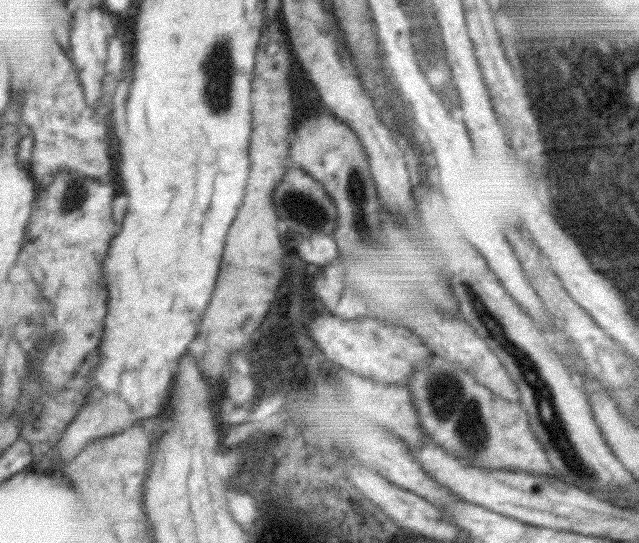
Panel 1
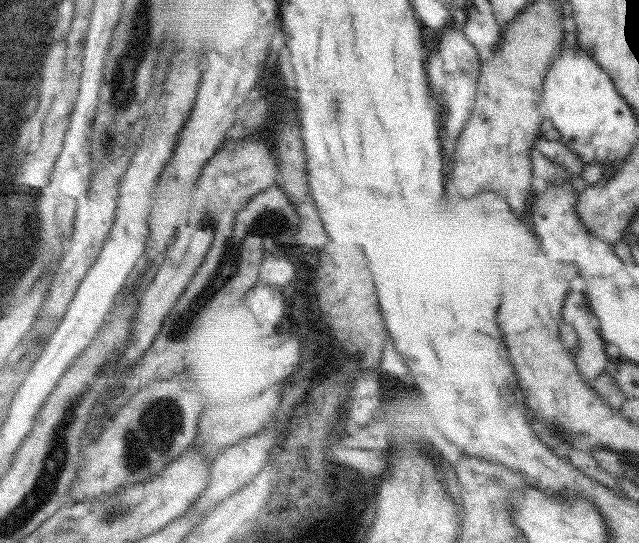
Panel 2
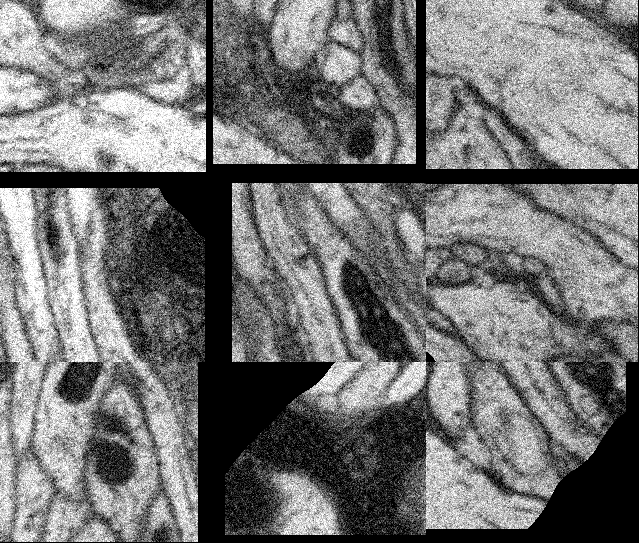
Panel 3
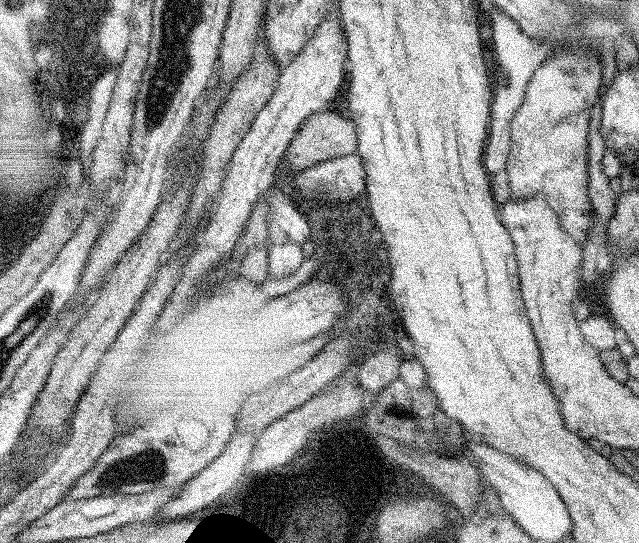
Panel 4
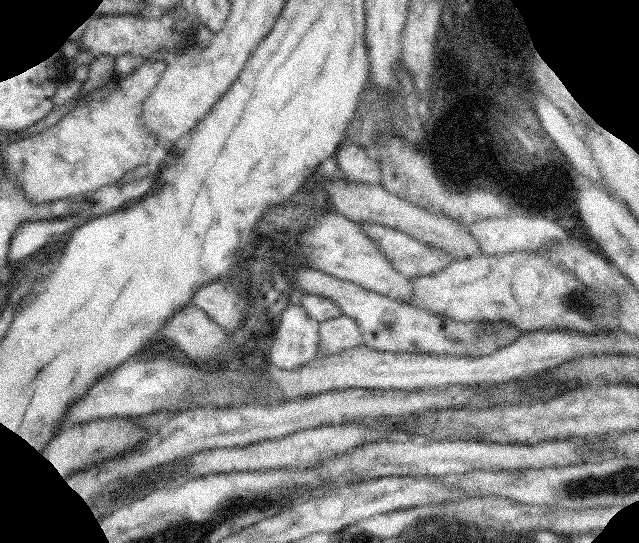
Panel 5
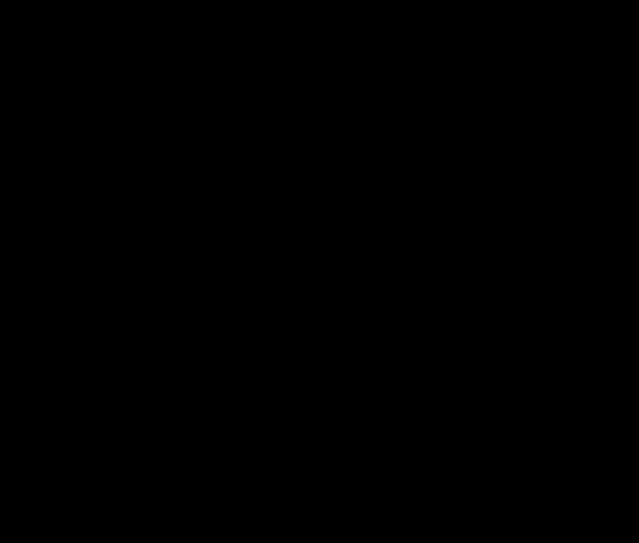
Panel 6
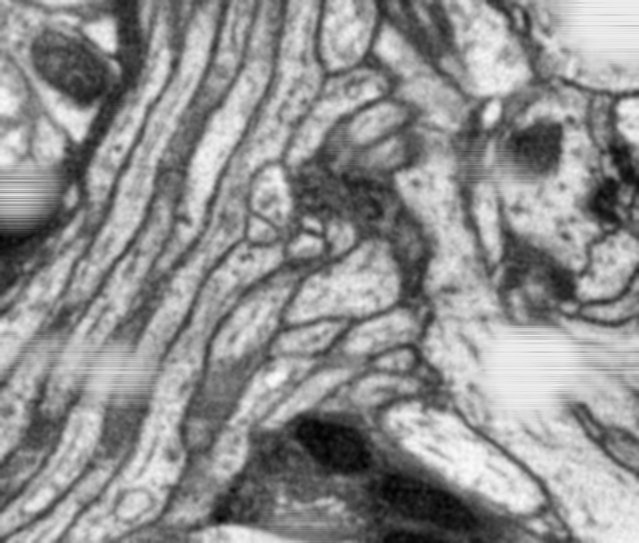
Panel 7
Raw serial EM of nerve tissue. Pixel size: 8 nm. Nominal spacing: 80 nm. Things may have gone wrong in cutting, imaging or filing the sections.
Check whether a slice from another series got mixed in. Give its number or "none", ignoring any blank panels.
none

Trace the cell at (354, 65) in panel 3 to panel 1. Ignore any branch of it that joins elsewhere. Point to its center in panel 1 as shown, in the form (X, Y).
(329, 285)

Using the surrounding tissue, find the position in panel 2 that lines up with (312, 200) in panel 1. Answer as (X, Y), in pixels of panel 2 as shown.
(248, 225)

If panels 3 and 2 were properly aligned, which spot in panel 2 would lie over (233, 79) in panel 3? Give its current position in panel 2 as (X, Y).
(356, 359)

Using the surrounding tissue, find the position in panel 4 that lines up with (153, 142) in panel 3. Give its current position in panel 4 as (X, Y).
(464, 355)

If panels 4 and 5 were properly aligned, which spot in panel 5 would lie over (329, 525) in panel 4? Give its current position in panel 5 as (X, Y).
(524, 121)

